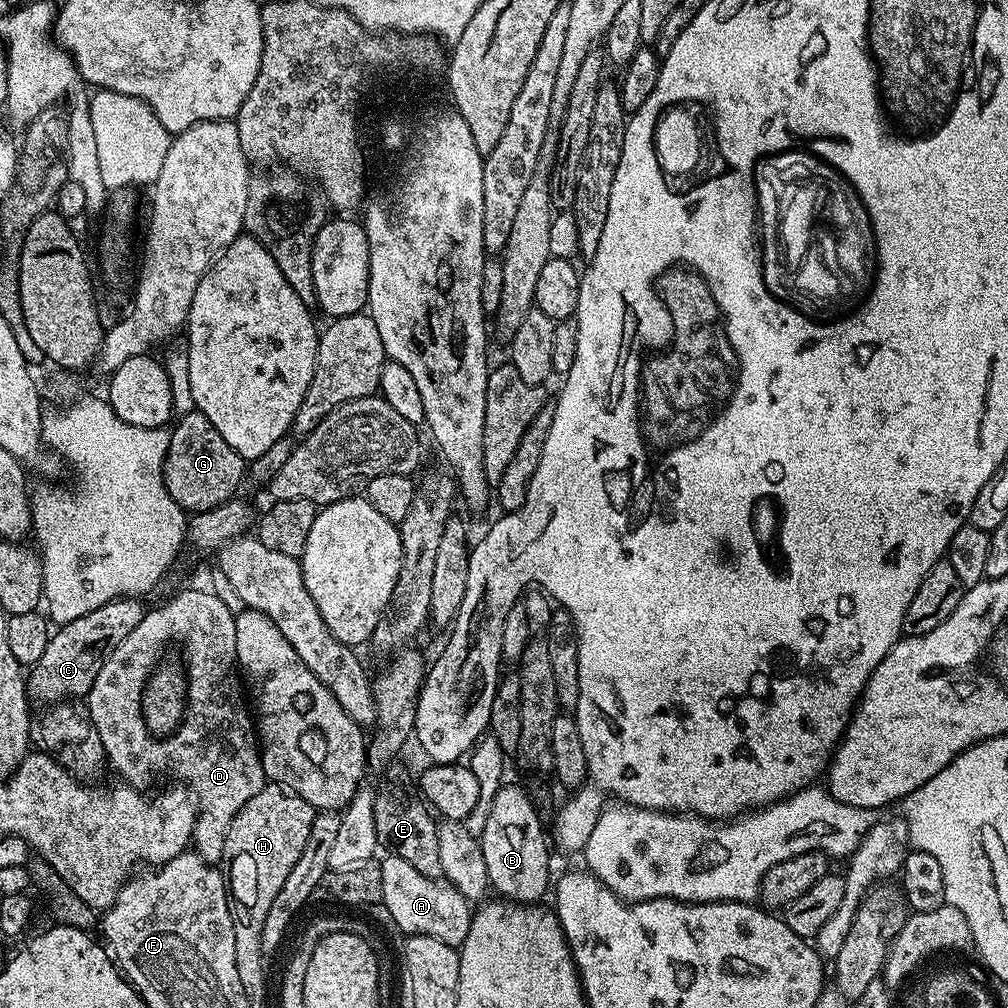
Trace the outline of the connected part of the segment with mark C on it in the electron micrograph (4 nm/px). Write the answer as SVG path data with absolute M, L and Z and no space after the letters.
M136 598L111 600L106 602L106 606L98 606L98 610L90 610L90 614L82 614L82 618L74 618L74 622L59 625L49 635L48 645L42 658L38 658L38 662L31 665L27 673L26 689L29 697L33 701L41 700L41 705L44 706L87 697L88 691L94 686L94 678L98 678L98 670L102 670L102 662L106 662L106 658L114 654L114 646L118 646L118 642L122 642L122 638L126 638L126 634L130 634L130 630L134 630L138 622L142 622L146 608L140 603L141 601Z

